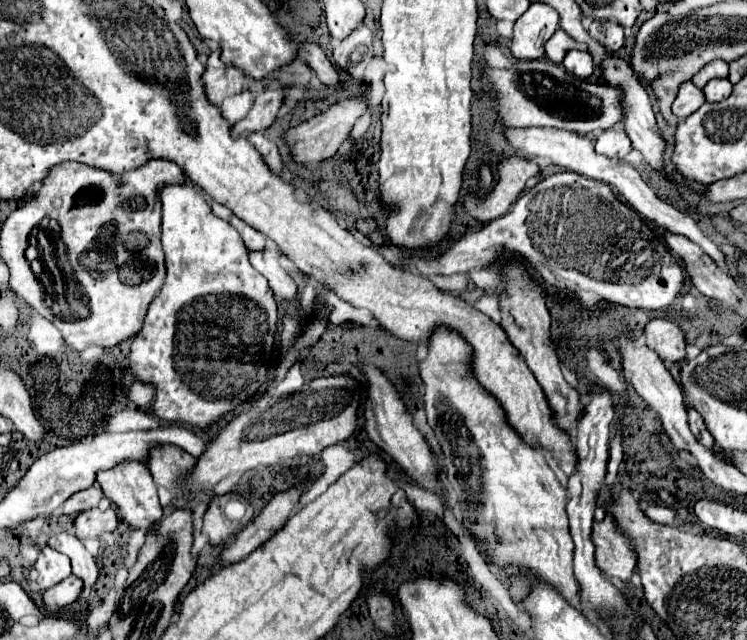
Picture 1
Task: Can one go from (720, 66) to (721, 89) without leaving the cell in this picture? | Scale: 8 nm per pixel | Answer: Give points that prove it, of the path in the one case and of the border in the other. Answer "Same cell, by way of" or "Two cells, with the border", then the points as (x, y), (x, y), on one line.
Two cells, with the border (703, 90), (703, 87), (711, 79), (727, 78)

